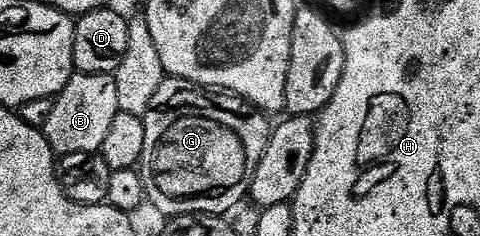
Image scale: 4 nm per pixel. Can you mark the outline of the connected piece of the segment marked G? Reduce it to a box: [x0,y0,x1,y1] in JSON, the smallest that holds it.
[137,76,273,216]

